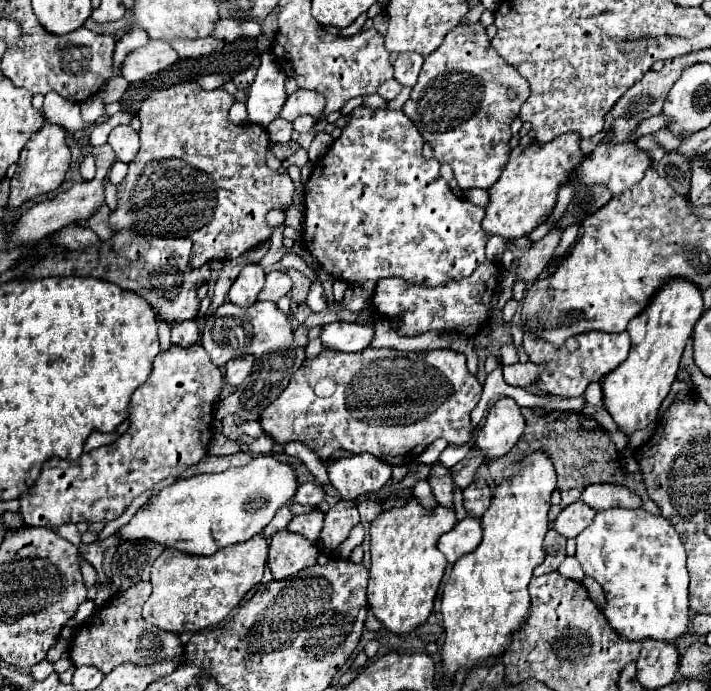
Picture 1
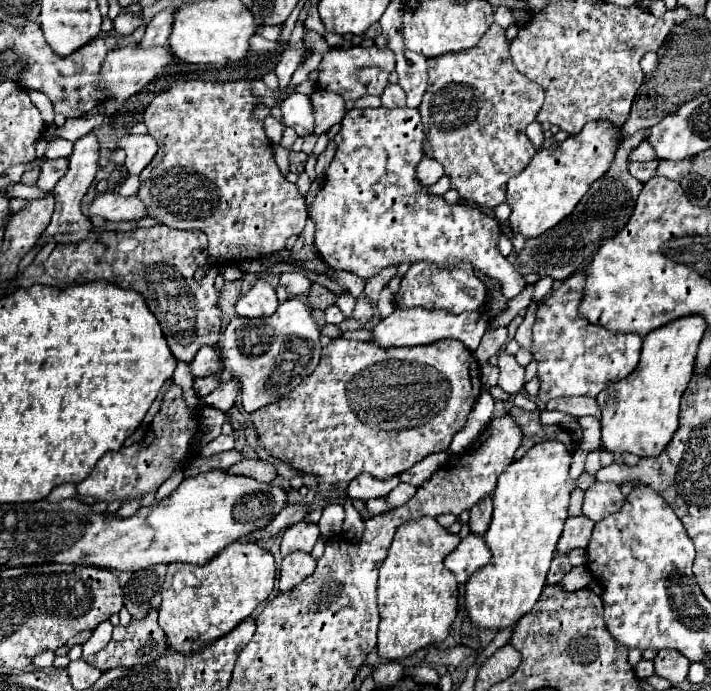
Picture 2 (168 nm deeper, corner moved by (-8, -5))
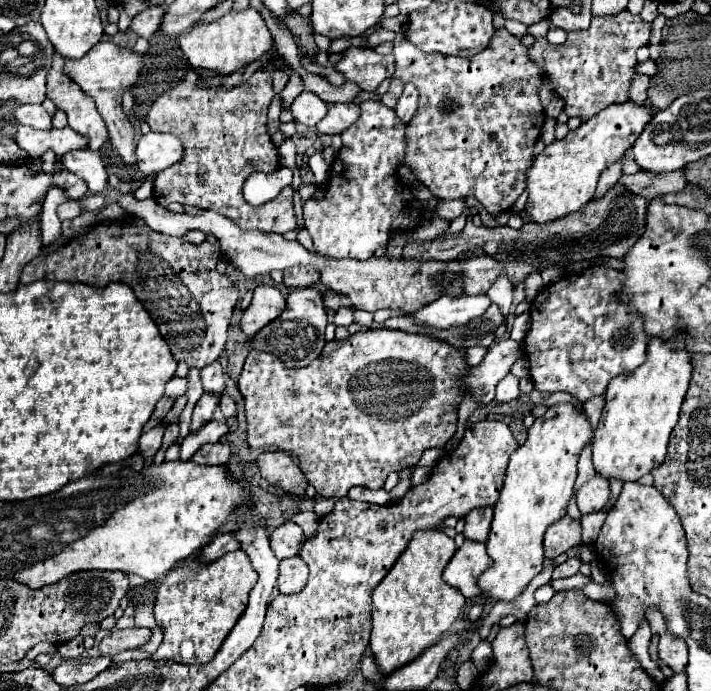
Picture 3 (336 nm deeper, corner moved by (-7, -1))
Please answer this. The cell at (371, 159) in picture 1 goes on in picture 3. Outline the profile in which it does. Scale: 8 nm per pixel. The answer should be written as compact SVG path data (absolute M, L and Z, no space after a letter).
M364 101L360 103L360 117L346 131L342 131L342 147L338 151L336 161L332 163L330 185L322 199L304 201L304 225L314 241L314 249L326 257L334 259L370 259L374 251L388 243L390 233L396 229L414 229L420 225L424 217L422 203L414 197L414 193L404 187L396 175L398 167L404 163L406 151L406 129L394 109L386 107L382 101Z

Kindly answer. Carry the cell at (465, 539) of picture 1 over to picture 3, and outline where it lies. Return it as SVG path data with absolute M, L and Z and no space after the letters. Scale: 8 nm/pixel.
M466 539L444 569L444 581L456 587L464 597L478 595L478 577L492 565L486 545Z

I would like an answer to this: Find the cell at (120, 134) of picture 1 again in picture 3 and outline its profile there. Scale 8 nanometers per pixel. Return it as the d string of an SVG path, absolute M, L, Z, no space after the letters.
M146 133L136 143L136 167L144 175L160 173L182 157L182 145L172 133Z

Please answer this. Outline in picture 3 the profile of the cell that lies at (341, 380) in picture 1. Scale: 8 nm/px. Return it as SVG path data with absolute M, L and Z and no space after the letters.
M368 329L368 331L360 331L350 335L344 341L330 341L324 345L320 357L316 361L312 361L308 367L302 369L286 369L280 365L278 357L270 355L270 353L262 353L252 349L250 355L246 357L242 375L238 379L238 389L244 397L246 403L246 423L248 423L248 445L252 449L266 449L266 447L274 447L280 451L290 453L302 473L306 475L308 483L314 485L316 493L326 497L326 499L342 499L346 497L346 493L350 491L350 487L354 485L364 485L370 489L380 489L386 481L386 477L392 471L400 471L408 465L416 465L422 457L422 453L426 449L440 449L446 445L446 441L456 433L456 423L458 423L458 405L462 403L462 395L464 395L464 383L470 375L470 365L466 361L466 349L460 347L452 347L446 341L440 341L436 337L428 337L428 335L416 335L416 333L406 333L406 331L390 331L390 329Z

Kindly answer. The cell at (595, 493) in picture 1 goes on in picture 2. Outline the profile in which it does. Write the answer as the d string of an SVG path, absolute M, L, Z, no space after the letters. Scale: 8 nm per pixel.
M595 481L587 491L583 499L583 515L591 521L599 523L607 515L619 511L625 503L625 497L621 495L619 485L615 483L599 483Z

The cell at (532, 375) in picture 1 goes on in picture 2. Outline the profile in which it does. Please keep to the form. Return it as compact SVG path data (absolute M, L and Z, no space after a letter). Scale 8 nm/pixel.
M505 351L499 353L499 387L511 395L519 393L523 389L523 377L525 377L525 369L515 361L515 355L509 355Z

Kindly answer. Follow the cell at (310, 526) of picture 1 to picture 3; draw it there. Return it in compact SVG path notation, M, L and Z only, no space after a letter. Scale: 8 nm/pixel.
M286 521L284 525L276 527L270 535L270 547L274 551L274 555L278 559L286 559L286 557L294 557L300 555L300 545L302 545L302 537L304 531L300 525Z

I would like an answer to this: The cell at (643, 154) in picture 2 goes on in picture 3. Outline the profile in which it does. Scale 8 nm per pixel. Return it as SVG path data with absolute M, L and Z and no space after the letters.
M622 159L616 161L614 165L610 165L610 167L602 173L602 177L600 177L600 181L598 181L598 189L596 189L596 193L604 193L612 183L618 181L620 175L622 175Z

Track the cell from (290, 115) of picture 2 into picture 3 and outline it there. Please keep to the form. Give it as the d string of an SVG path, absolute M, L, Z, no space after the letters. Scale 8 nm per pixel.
M302 91L290 105L294 121L314 127L326 115L326 103L312 91Z

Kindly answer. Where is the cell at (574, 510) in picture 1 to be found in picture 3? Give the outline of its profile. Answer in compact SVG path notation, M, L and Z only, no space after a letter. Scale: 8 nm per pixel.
M562 517L562 521L550 525L544 537L544 549L546 557L558 557L564 551L568 551L574 545L582 543L582 525L578 519Z

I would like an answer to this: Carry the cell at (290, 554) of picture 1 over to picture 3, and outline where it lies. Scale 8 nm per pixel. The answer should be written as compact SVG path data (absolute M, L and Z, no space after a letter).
M290 557L280 561L280 577L278 589L280 593L300 593L308 579L308 565L300 557Z

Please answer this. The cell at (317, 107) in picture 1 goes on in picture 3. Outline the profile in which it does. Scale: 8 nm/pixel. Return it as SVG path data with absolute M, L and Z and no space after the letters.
M328 103L328 113L316 125L316 131L324 135L336 135L342 133L342 129L350 127L356 119L358 119L356 103Z

